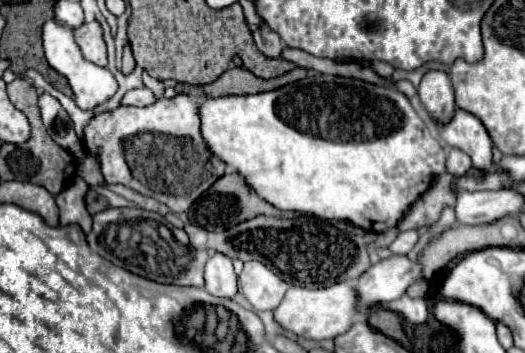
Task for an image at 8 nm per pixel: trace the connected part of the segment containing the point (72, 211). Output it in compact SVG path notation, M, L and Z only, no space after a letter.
M75 177L63 191L57 195L57 205L61 211L61 225L71 225L77 223L85 233L91 231L91 215L85 207L85 193L89 185L81 179Z

